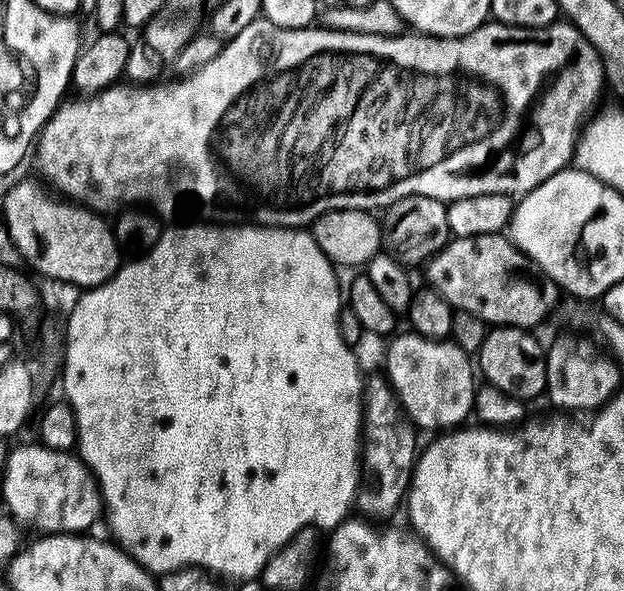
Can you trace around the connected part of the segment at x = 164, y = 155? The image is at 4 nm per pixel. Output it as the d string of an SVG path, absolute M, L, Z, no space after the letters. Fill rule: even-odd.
M258 18L251 22L251 26L243 29L243 34L239 34L234 40L228 41L222 47L220 54L211 58L207 66L203 66L198 72L191 72L180 77L178 84L154 83L152 86L134 86L129 82L118 82L108 88L102 88L100 92L82 95L81 100L66 99L53 112L53 116L41 129L35 141L35 156L37 152L37 172L38 177L45 176L44 183L50 189L56 190L62 197L76 202L86 208L92 208L98 214L120 213L130 206L144 206L152 210L162 221L181 222L186 218L194 221L209 222L217 221L223 224L259 224L263 228L305 228L312 225L314 220L320 216L326 216L335 210L384 210L390 204L398 204L403 198L408 196L426 196L436 200L451 201L459 198L471 198L479 194L503 194L520 198L525 193L535 190L547 178L551 178L563 168L570 167L575 156L577 147L577 137L581 135L583 125L594 115L597 103L601 100L601 87L606 87L605 68L601 64L601 58L597 51L591 46L591 42L580 30L568 22L554 22L548 24L546 28L516 28L513 24L499 24L496 22L486 22L470 34L470 36L426 36L424 34L402 34L399 36L372 36L371 34L355 34L354 32L335 32L331 28L324 26L310 26L308 28L280 28L271 21Z

